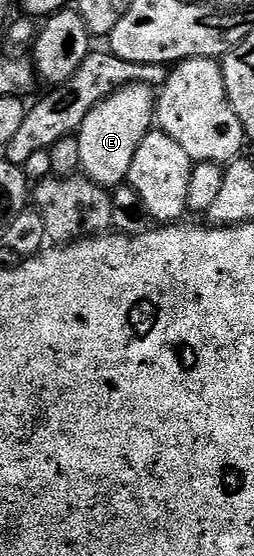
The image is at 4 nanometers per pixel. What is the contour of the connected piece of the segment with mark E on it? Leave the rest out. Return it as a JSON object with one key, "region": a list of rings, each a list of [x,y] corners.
{"region":[[[125,85],[117,93],[112,93],[107,100],[94,107],[90,115],[86,115],[76,137],[83,176],[109,191],[125,184],[130,163],[134,163],[134,151],[138,151],[138,143],[142,143],[142,139],[146,139],[153,129],[154,93],[151,88]]]}

